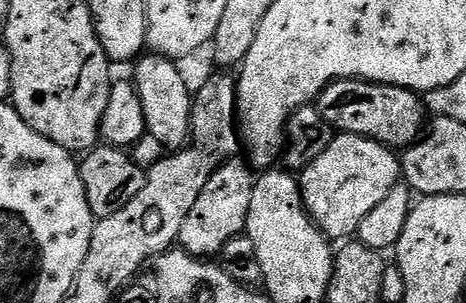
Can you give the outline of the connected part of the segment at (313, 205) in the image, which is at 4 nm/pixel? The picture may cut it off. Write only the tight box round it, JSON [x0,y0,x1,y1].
[302,134,401,242]

